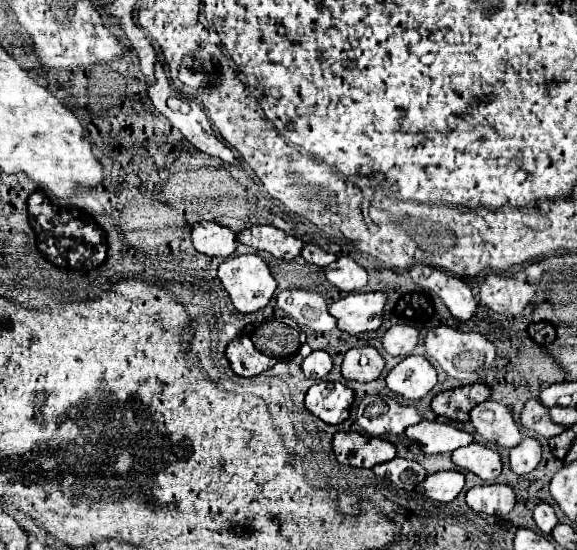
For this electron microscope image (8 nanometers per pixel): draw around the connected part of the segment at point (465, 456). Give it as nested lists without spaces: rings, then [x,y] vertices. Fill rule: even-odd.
[[[477,442],[453,450],[451,460],[459,470],[471,472],[471,474],[479,476],[481,480],[495,480],[501,474],[499,454]]]

